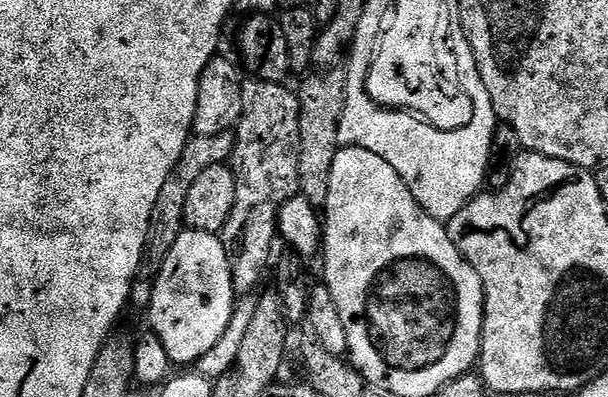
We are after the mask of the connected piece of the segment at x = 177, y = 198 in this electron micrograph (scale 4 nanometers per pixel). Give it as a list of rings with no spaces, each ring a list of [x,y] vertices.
[[[232,132],[213,136],[195,135],[190,138],[187,147],[184,148],[183,155],[180,156],[179,163],[172,169],[171,175],[168,176],[166,183],[163,185],[163,190],[159,191],[159,197],[152,211],[145,253],[141,259],[139,271],[137,272],[136,279],[133,281],[130,293],[130,306],[132,308],[135,307],[141,309],[141,311],[148,310],[150,301],[153,298],[153,285],[158,279],[163,263],[166,261],[166,255],[170,253],[171,247],[175,245],[175,241],[186,228],[186,203],[192,184],[209,167],[228,162],[232,158],[235,141],[236,136]]]

